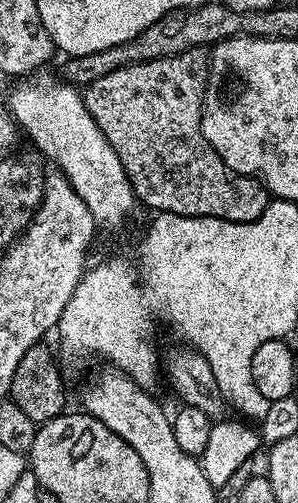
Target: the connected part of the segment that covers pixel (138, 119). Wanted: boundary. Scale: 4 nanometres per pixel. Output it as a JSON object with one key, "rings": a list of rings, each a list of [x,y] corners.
{"rings":[[[205,48],[189,49],[164,59],[152,59],[120,67],[104,79],[85,86],[84,100],[96,127],[120,155],[134,196],[158,213],[175,213],[185,217],[215,217],[225,221],[254,221],[269,207],[272,195],[256,177],[245,177],[232,171],[204,139],[202,104],[206,98],[208,53]]]}

